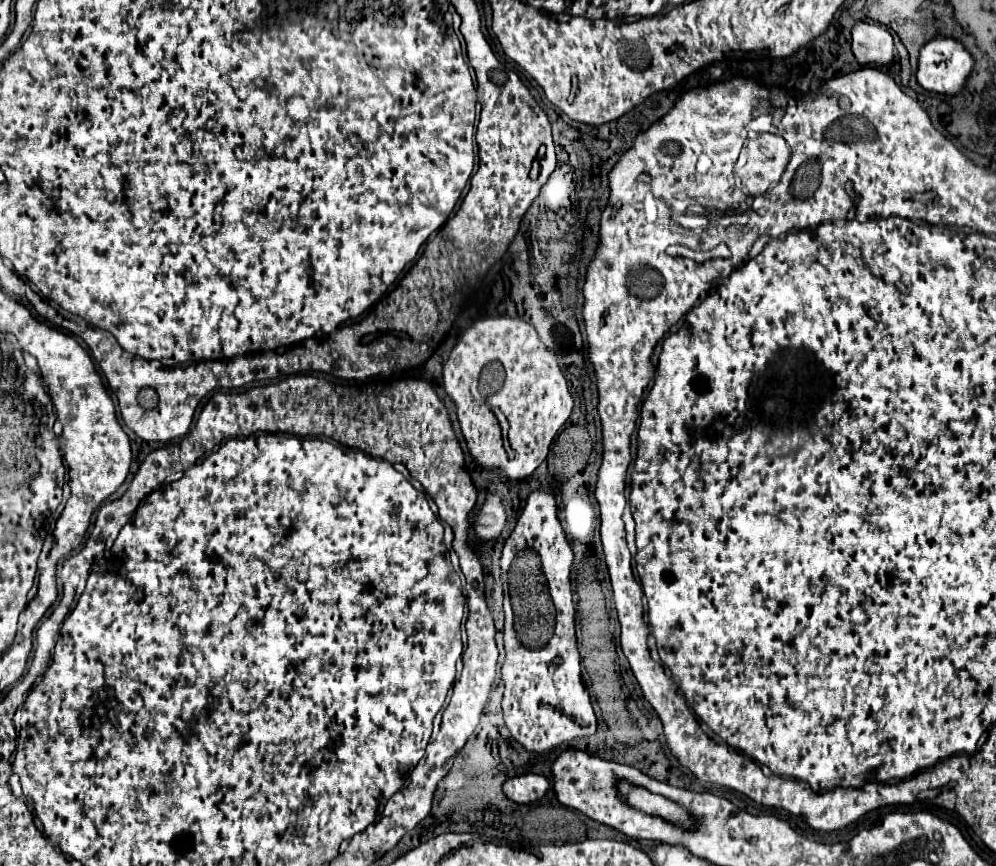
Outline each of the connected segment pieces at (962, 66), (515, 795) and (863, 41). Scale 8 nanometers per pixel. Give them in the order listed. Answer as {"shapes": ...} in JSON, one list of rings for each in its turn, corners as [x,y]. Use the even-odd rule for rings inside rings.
{"shapes":[[[[937,37],[921,49],[917,81],[927,91],[955,95],[965,85],[971,67],[973,57],[959,41]]],[[[527,773],[527,775],[507,779],[503,789],[505,789],[505,795],[515,803],[535,803],[547,793],[549,781],[543,775]]],[[[857,21],[852,30],[851,49],[861,66],[869,65],[869,63],[885,65],[885,63],[889,63],[893,59],[893,37],[891,37],[891,33],[889,33],[889,29],[885,25]]]]}

